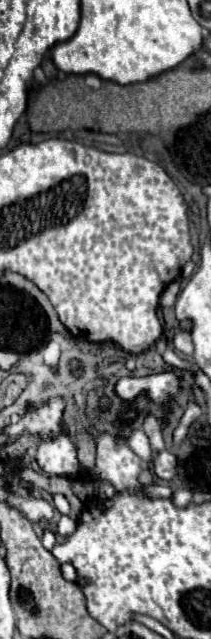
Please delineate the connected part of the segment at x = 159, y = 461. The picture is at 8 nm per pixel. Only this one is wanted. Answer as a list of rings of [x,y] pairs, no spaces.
[[[160,451],[154,459],[154,473],[160,479],[172,481],[176,477],[176,455],[170,451]]]

